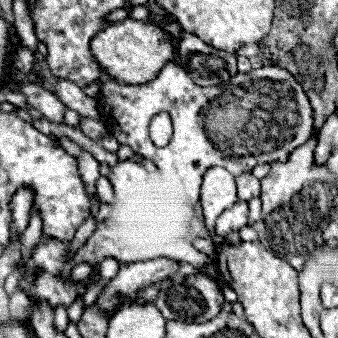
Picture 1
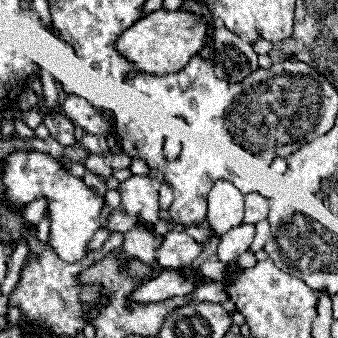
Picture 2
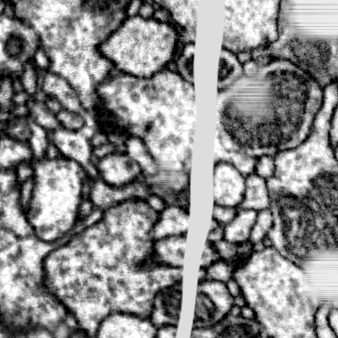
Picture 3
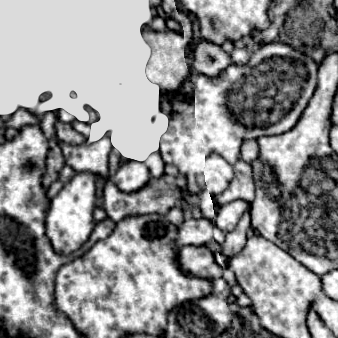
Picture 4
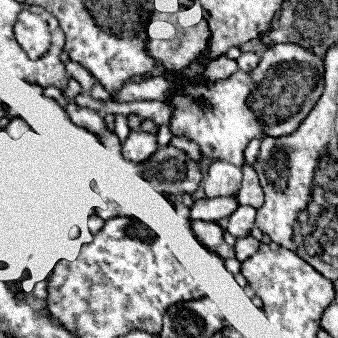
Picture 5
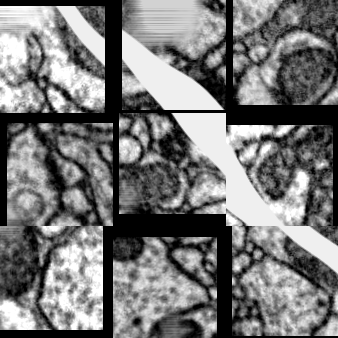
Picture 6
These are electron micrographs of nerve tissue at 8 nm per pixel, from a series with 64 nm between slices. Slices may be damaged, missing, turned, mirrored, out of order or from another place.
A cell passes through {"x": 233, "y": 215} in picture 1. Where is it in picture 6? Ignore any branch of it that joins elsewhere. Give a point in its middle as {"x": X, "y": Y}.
{"x": 236, "y": 236}

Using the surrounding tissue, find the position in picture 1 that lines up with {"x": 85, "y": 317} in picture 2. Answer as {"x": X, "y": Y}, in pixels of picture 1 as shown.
{"x": 80, "y": 297}

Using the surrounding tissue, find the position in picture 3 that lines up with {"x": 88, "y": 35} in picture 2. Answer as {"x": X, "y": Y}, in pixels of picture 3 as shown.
{"x": 60, "y": 37}

